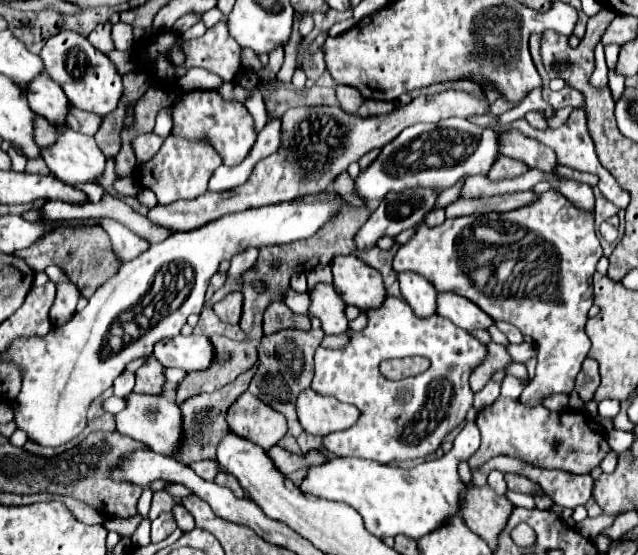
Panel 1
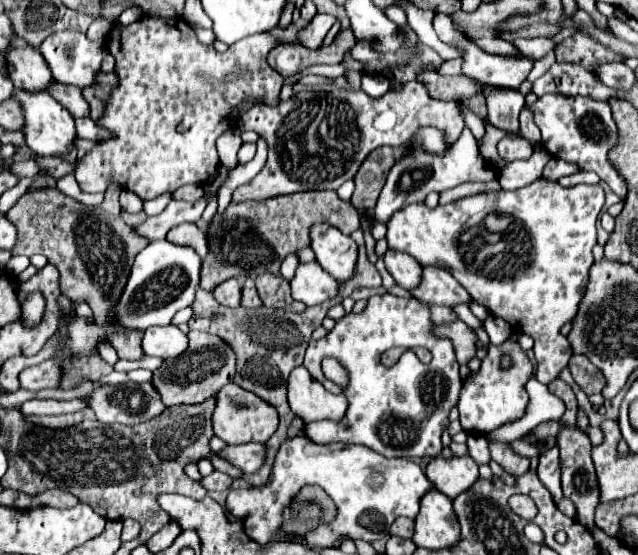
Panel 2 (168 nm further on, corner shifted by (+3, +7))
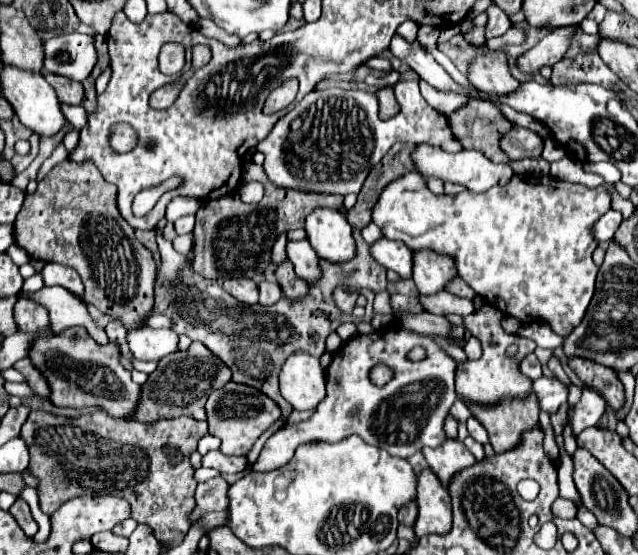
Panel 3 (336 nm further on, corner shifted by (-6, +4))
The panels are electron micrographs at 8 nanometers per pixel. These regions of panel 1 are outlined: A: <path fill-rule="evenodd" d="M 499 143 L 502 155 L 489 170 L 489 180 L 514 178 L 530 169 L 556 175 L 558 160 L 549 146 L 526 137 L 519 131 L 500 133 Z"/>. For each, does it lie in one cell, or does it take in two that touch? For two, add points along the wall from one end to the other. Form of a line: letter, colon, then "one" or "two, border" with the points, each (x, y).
A: two, border (501, 155), (522, 161), (529, 169)

